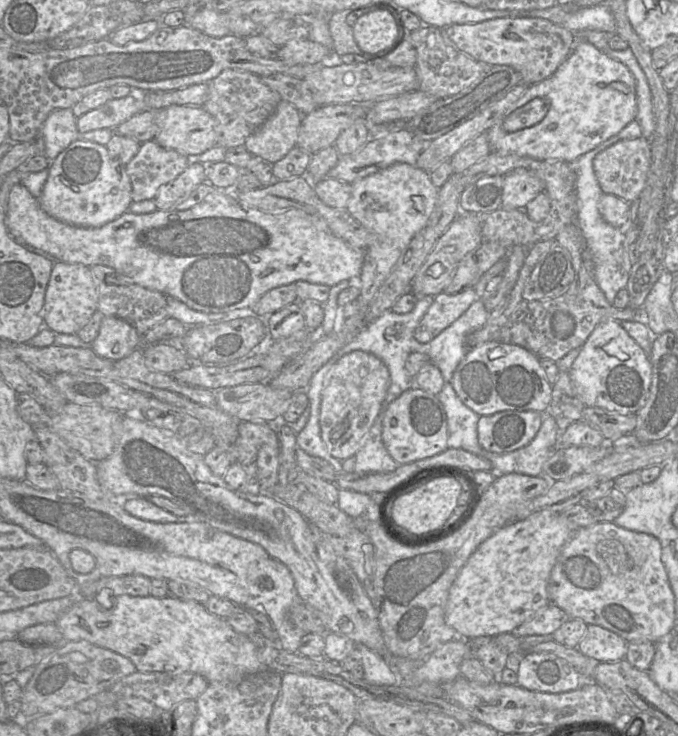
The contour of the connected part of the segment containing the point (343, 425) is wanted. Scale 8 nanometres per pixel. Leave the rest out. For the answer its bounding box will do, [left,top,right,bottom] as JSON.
[320,350,390,460]

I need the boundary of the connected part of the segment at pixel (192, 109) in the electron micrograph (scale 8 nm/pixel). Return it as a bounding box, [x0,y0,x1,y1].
[153,105,216,157]

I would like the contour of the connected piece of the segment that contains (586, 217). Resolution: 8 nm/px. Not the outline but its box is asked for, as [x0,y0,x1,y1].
[571,120,642,305]

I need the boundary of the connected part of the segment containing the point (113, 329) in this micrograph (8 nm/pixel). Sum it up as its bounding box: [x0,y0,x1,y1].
[91,316,141,360]

